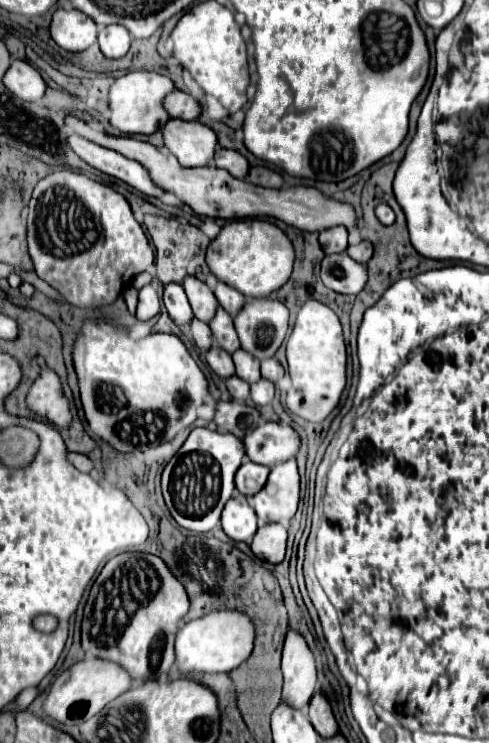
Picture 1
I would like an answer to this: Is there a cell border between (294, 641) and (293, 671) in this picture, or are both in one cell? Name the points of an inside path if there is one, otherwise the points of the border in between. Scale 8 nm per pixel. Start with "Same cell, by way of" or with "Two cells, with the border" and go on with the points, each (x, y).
Same cell, by way of (296, 657)

